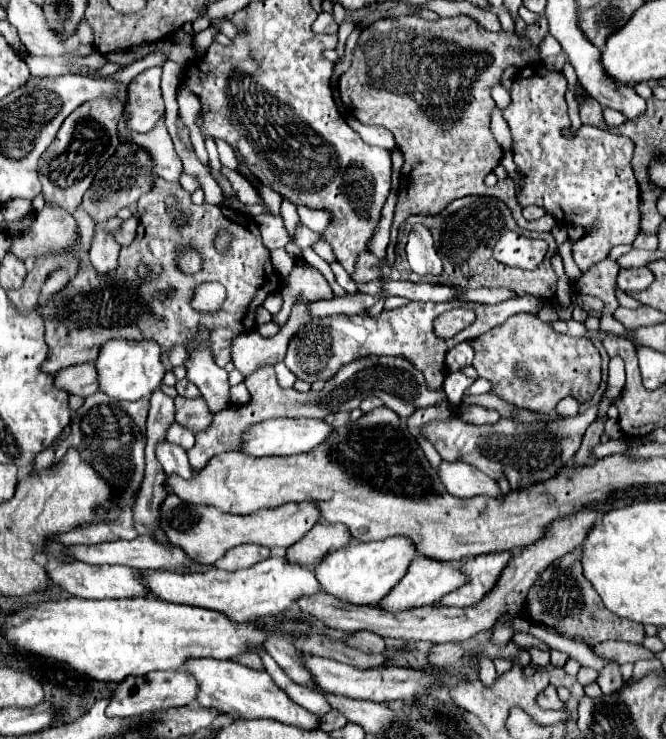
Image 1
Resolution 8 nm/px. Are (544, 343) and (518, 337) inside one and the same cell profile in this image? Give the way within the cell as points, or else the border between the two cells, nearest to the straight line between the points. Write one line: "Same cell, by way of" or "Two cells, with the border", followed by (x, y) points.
Same cell, by way of (531, 332)

